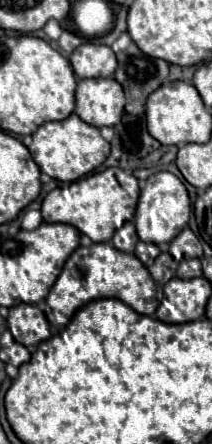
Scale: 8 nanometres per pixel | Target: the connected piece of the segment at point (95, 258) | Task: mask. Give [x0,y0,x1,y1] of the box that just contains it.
[45,243,159,325]

